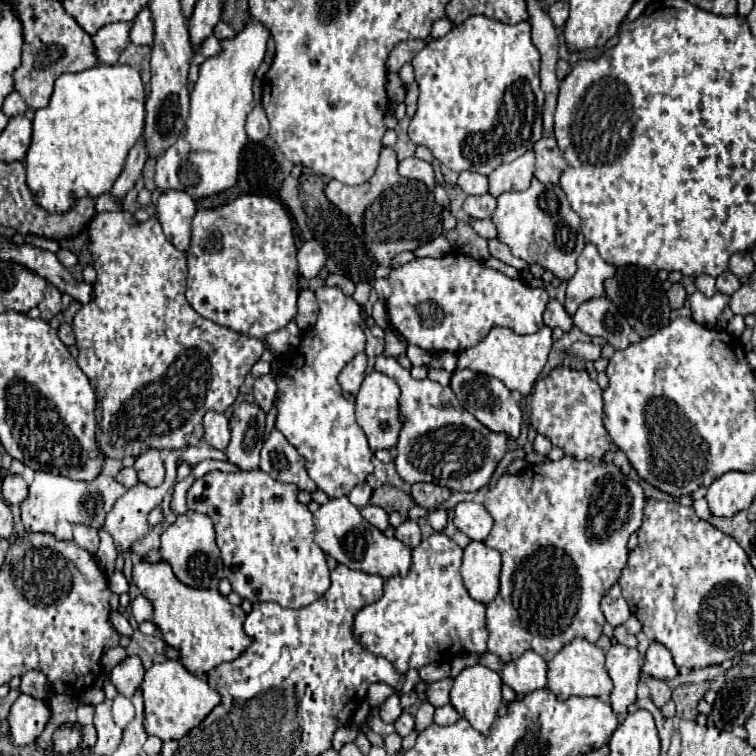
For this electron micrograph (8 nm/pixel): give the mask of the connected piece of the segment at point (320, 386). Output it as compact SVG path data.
M323 286L316 291L320 313L314 327L310 327L302 334L300 347L296 359L288 359L284 367L270 369L276 381L276 429L286 437L290 445L296 447L300 457L306 461L306 471L310 479L322 489L330 499L338 499L348 495L356 485L362 485L366 477L374 471L372 465L372 449L368 439L354 417L354 401L346 401L342 387L338 383L338 375L342 369L360 353L364 351L364 331L361 324L361 306L350 296L344 295L338 287Z

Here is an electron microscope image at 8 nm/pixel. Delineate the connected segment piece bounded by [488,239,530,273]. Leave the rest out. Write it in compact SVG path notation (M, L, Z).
M490 239L490 241L488 241L488 251L490 251L490 255L492 255L492 257L496 257L496 259L504 261L506 265L516 267L520 273L524 273L524 271L528 271L528 269L530 269L530 265L528 265L526 261L522 261L522 259L514 257L514 255L510 253L510 247L508 247L506 243L498 241L498 239Z

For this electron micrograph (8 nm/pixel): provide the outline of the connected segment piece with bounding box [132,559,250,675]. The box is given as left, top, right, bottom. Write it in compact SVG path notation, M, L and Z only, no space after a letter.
M138 561L132 569L132 581L140 595L144 595L154 605L152 623L162 633L162 641L168 647L178 649L180 663L192 675L208 673L220 663L236 659L250 645L250 639L242 629L246 619L242 607L232 605L216 589L192 589L184 585L172 573L172 567L166 561Z

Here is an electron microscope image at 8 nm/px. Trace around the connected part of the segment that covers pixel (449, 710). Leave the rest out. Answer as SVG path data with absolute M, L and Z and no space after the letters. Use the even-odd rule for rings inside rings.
M444 705L444 707L438 707L438 709L434 711L434 723L436 723L436 725L446 727L446 725L456 723L458 719L460 719L460 717L456 715L456 711L454 711L452 705Z

